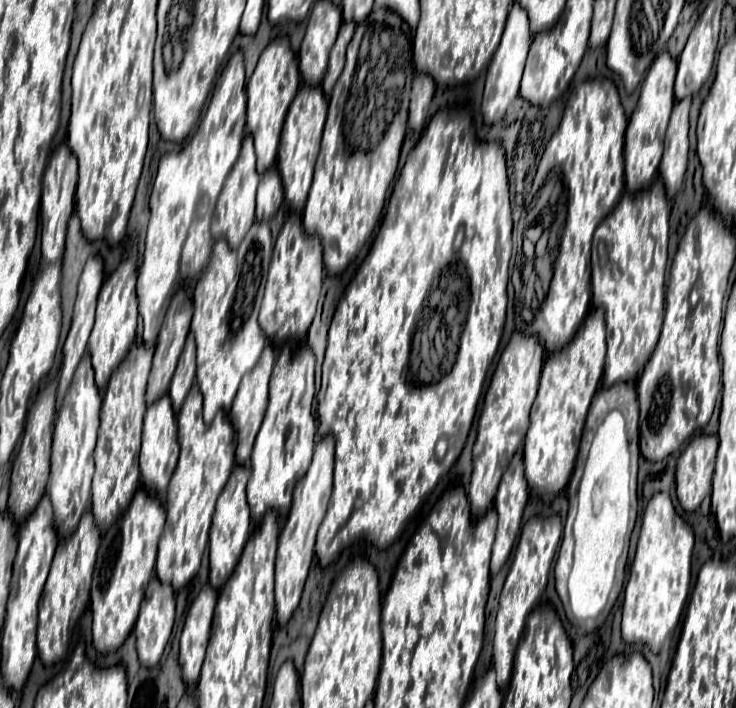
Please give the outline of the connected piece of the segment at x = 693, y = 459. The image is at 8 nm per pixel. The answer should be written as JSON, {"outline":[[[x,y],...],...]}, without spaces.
{"outline":[[[698,435],[682,451],[676,465],[676,489],[678,501],[686,511],[696,511],[710,493],[716,451],[716,435]]]}

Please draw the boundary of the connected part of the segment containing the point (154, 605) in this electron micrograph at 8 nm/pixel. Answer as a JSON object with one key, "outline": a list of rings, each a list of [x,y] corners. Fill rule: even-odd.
{"outline":[[[152,579],[140,609],[140,617],[134,627],[138,659],[144,667],[154,667],[172,635],[176,615],[174,591],[170,585]]]}

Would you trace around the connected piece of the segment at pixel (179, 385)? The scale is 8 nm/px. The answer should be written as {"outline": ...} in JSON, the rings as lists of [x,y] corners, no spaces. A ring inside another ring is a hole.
{"outline":[[[188,335],[186,347],[182,351],[182,357],[178,361],[178,367],[176,367],[176,373],[172,377],[170,391],[168,391],[168,395],[172,399],[172,407],[176,413],[180,413],[182,403],[184,403],[186,395],[190,393],[194,377],[196,377],[196,345],[194,345],[194,337]]]}

